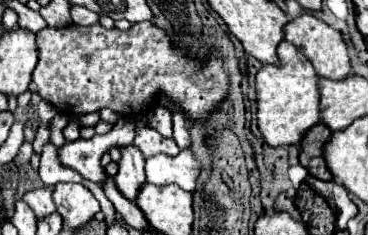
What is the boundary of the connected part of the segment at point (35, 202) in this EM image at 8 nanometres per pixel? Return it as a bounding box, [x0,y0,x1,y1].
[22,187,56,217]

